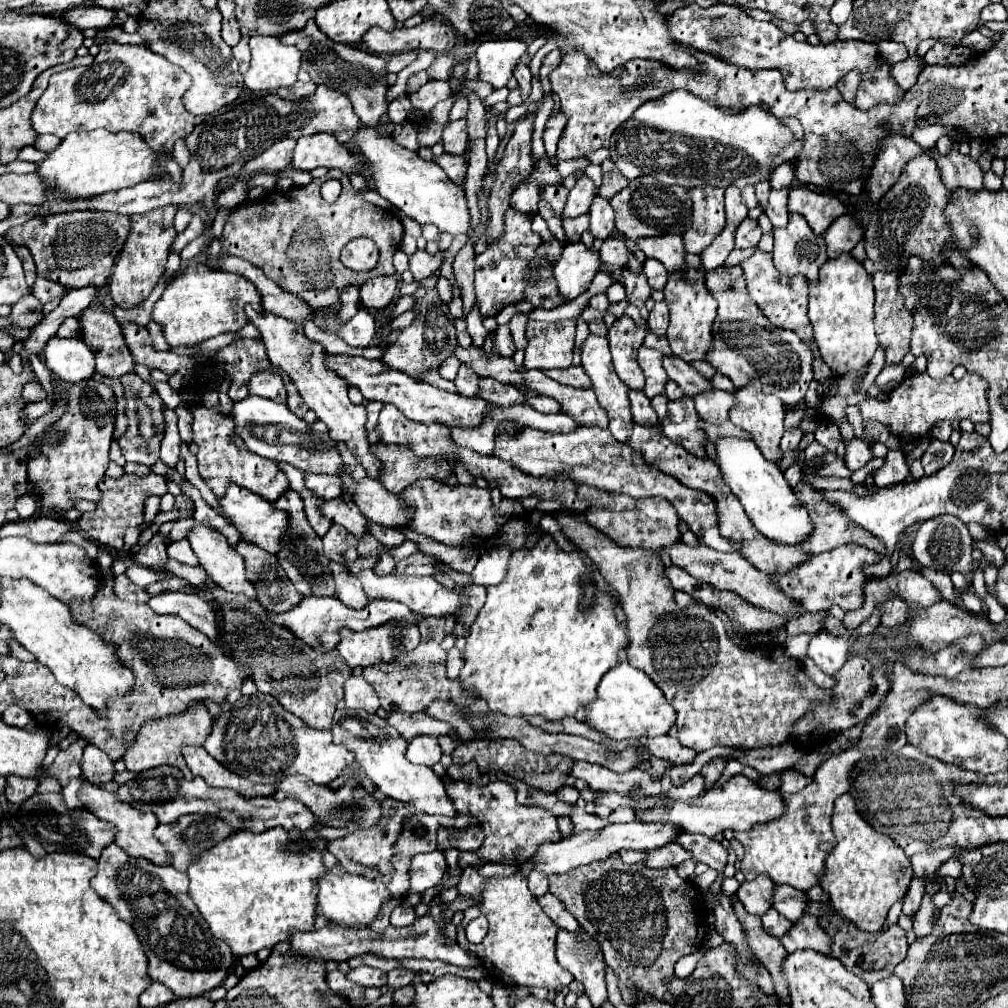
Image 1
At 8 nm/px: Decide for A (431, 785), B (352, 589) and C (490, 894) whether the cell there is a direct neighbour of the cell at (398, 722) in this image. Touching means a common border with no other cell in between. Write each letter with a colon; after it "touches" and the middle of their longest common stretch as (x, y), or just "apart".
A: touches (394, 730)
B: apart
C: apart

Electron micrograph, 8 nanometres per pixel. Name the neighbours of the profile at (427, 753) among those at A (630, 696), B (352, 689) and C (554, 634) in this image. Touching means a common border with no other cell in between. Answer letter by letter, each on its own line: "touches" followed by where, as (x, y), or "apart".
A: apart
B: apart
C: apart

